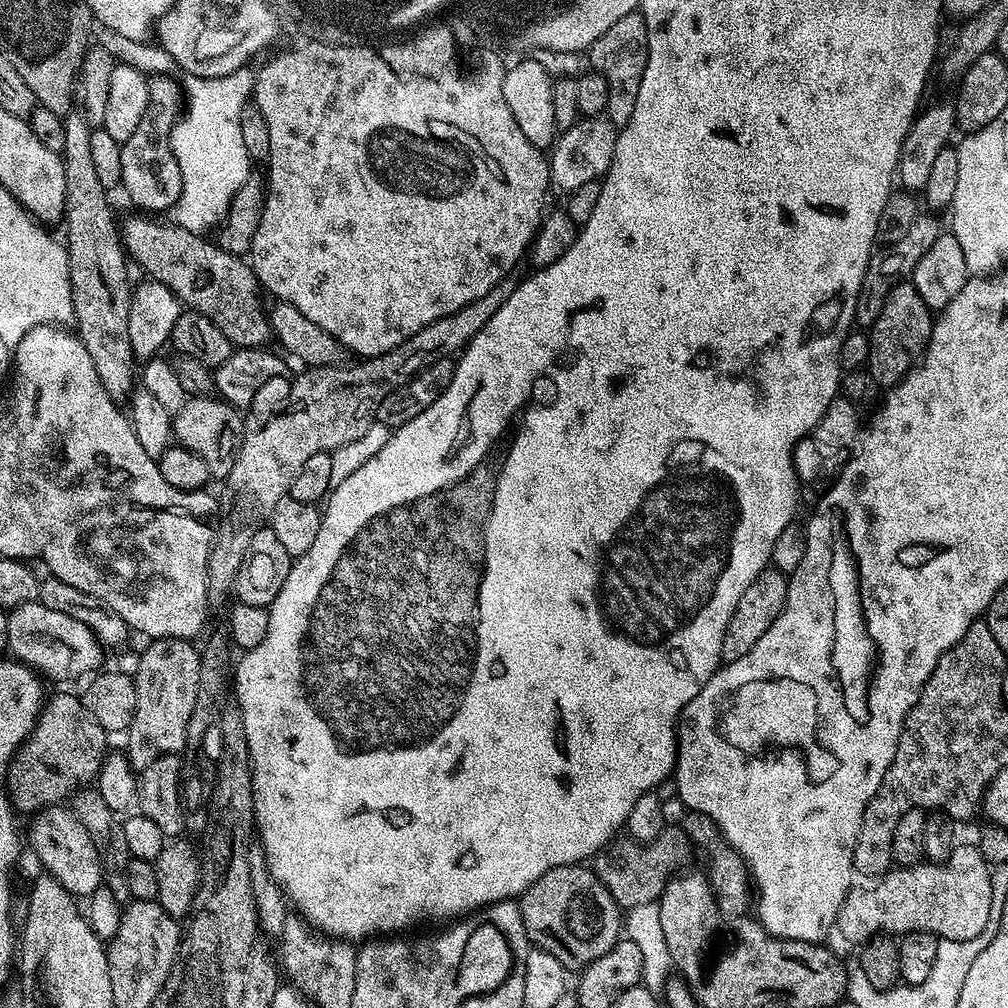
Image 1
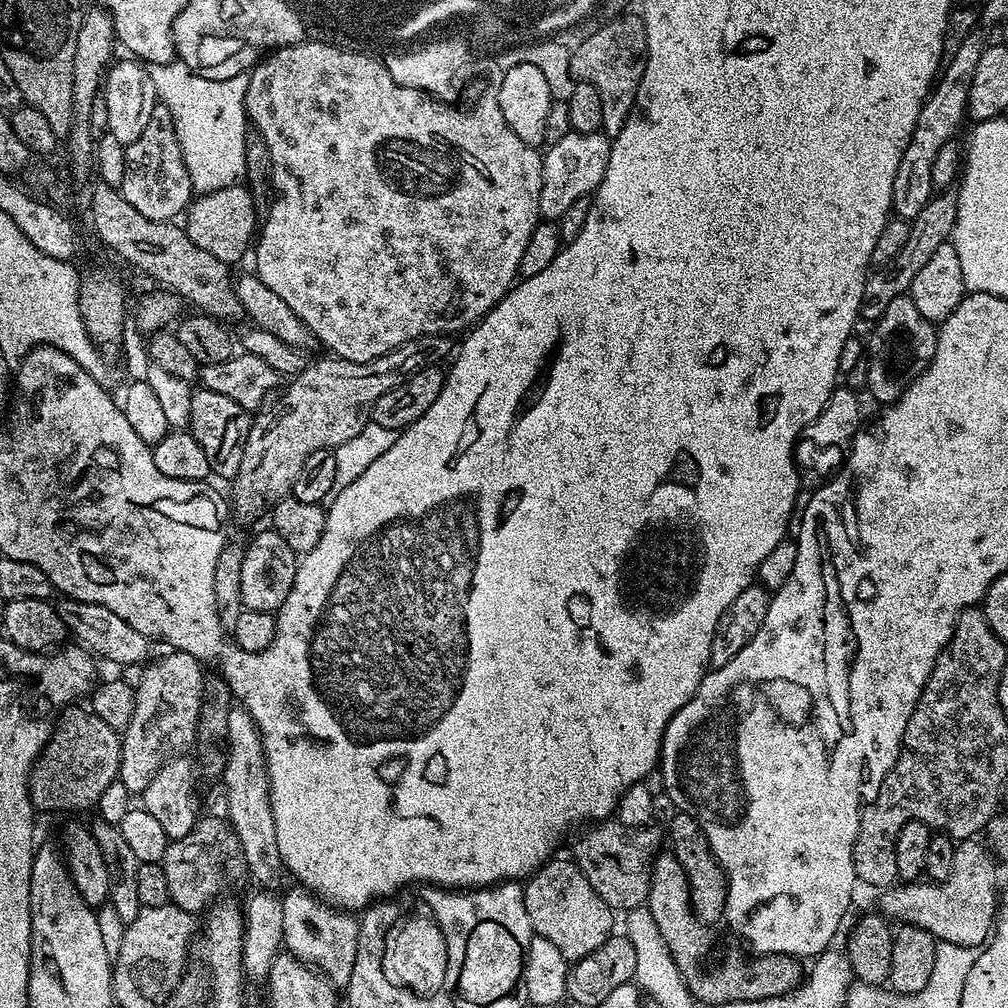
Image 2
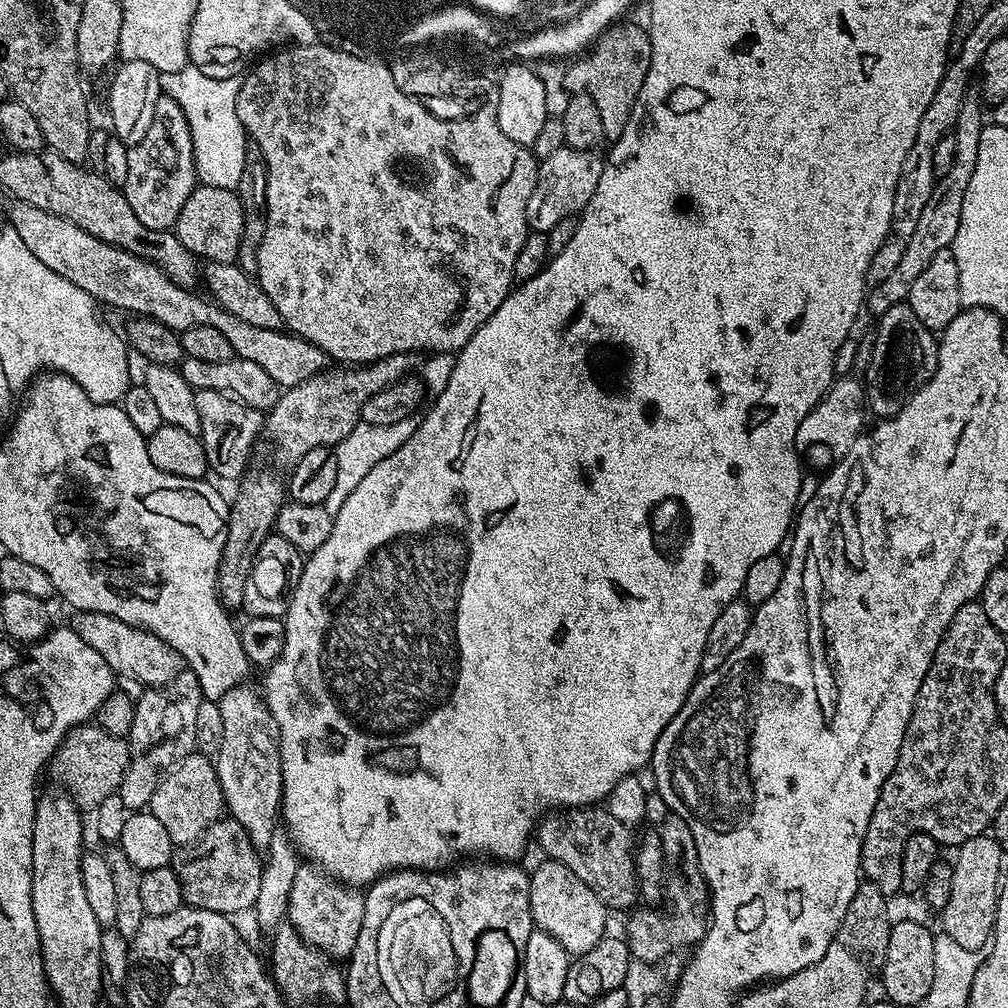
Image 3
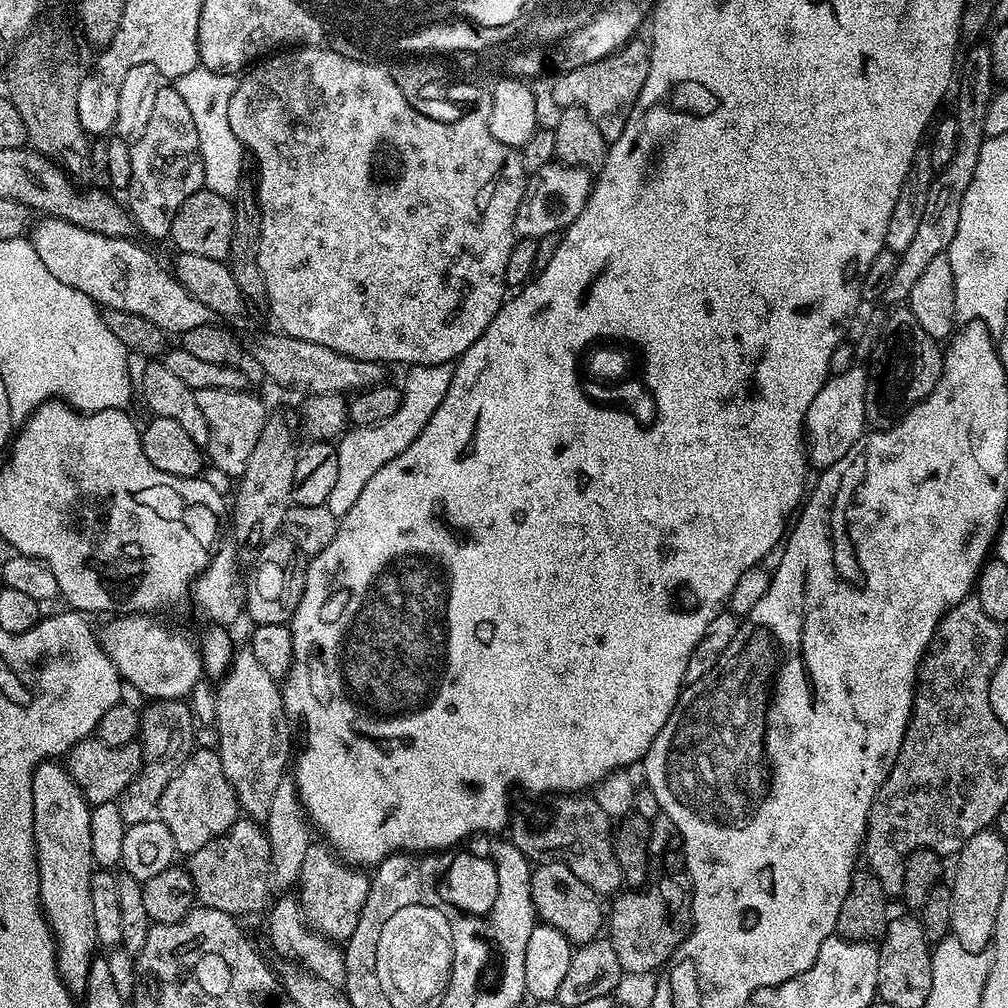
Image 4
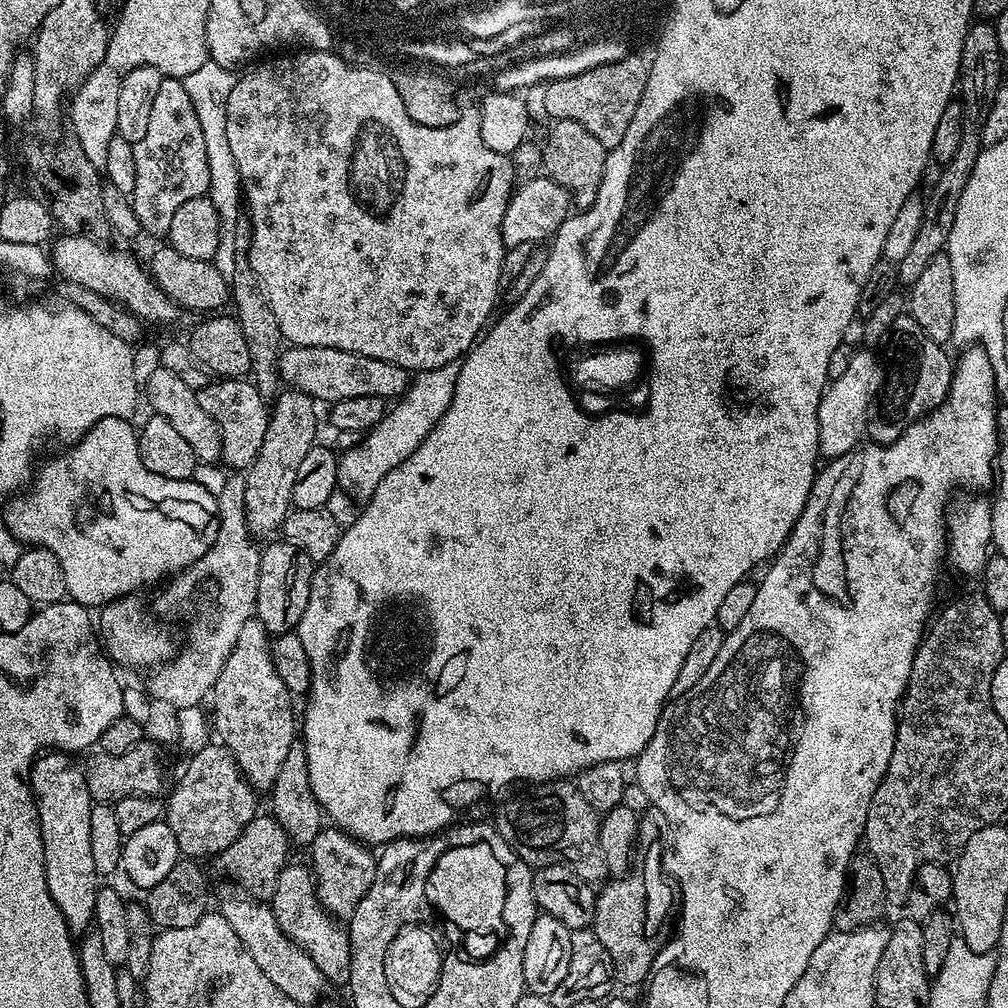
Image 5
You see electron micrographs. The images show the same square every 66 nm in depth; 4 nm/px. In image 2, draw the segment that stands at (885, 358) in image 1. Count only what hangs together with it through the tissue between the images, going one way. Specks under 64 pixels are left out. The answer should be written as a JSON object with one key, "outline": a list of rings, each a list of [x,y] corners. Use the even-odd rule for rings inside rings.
{"outline":[[[905,294],[894,298],[886,306],[886,314],[875,321],[872,337],[866,340],[866,371],[869,392],[880,406],[887,406],[904,393],[930,366],[936,349],[937,325],[932,324],[914,306],[911,296]]]}

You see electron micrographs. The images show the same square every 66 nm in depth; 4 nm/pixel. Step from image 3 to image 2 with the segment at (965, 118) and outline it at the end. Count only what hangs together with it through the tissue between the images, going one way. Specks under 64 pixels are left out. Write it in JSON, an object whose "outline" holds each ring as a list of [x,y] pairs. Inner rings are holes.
{"outline":[[[944,190],[933,195],[932,199],[926,202],[926,206],[918,210],[915,220],[911,221],[910,238],[906,238],[906,246],[902,246],[902,254],[898,254],[898,258],[894,258],[889,264],[869,271],[860,299],[859,319],[861,321],[880,320],[882,314],[886,314],[886,306],[890,306],[894,298],[907,293],[908,288],[914,282],[914,274],[922,270],[922,266],[932,257],[934,250],[938,250],[938,246],[949,243],[952,228],[956,225],[957,214],[956,192],[952,190]]]}

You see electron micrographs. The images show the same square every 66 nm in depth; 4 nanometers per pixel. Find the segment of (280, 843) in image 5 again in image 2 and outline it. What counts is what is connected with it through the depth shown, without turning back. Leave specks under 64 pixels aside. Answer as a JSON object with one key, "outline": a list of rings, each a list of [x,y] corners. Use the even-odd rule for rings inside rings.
{"outline":[[[207,816],[197,820],[186,838],[168,840],[163,845],[159,862],[166,874],[170,903],[193,914],[203,913],[219,897],[216,895],[223,888],[238,883],[246,876],[244,854],[235,830],[221,817],[220,821],[216,816]]]}

